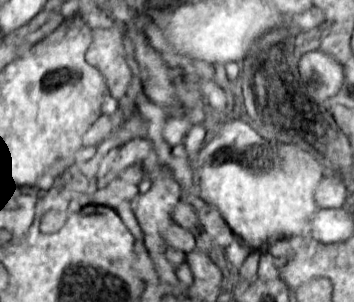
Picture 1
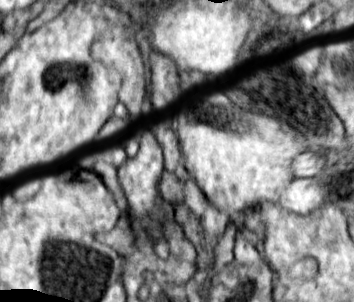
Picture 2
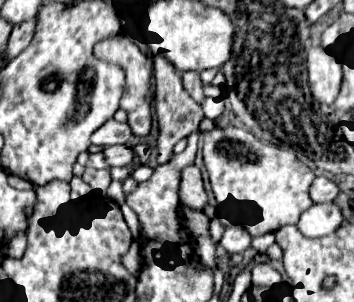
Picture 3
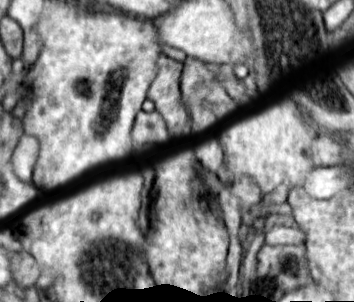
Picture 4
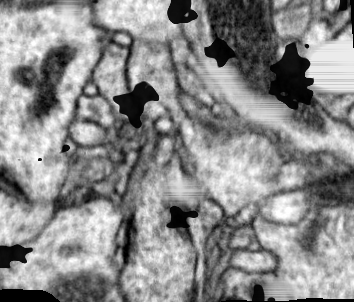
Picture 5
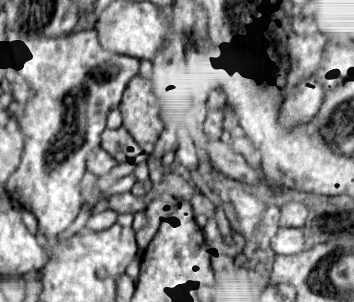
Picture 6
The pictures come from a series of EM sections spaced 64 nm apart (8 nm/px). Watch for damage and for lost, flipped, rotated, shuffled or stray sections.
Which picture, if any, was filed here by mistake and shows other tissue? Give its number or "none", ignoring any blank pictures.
none

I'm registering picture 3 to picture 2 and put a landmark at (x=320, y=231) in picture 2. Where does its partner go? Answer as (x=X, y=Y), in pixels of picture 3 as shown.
(x=343, y=251)

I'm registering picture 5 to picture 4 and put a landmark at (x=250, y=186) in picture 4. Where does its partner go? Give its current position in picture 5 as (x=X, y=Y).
(x=213, y=210)

